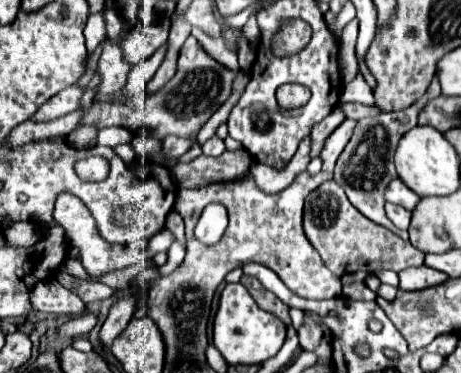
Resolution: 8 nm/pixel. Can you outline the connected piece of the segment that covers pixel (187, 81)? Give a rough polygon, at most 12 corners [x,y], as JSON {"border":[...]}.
{"border":[[189,36],[177,74],[81,124],[163,140],[195,134],[229,98],[231,70]]}

